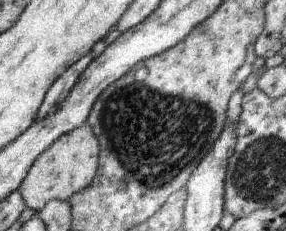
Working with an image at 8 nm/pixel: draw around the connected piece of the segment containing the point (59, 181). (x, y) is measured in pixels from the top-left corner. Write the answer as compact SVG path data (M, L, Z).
M80 126L68 134L62 134L52 142L30 166L26 178L22 181L18 192L25 205L37 214L50 200L67 201L72 195L88 188L92 184L99 161L99 142L90 126Z

